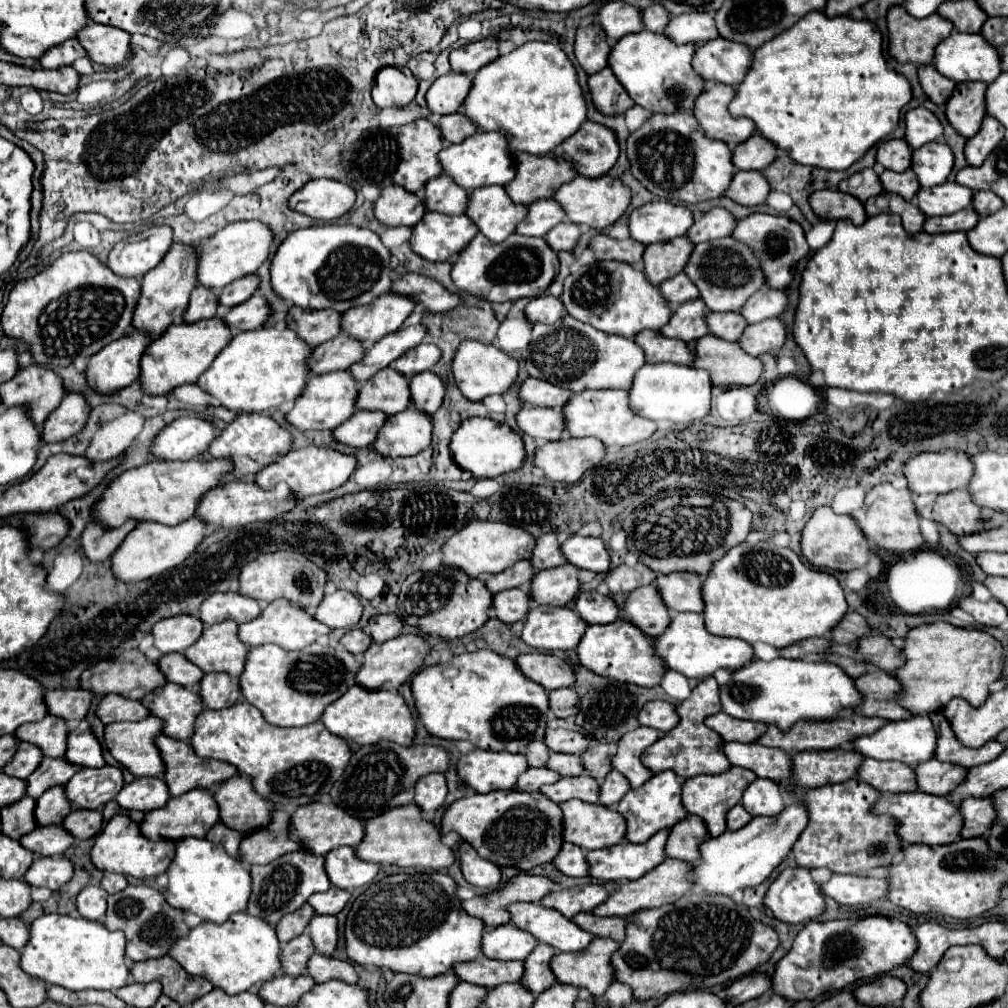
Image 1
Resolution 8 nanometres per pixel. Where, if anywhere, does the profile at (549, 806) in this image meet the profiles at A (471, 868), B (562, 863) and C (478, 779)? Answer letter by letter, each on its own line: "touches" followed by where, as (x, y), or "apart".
A: touches (481, 855)
B: touches (558, 852)
C: touches (495, 789)

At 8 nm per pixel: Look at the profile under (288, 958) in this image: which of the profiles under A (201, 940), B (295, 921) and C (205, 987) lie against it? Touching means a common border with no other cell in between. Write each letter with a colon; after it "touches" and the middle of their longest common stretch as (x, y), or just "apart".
A: touches (280, 959)
B: touches (293, 938)
C: apart

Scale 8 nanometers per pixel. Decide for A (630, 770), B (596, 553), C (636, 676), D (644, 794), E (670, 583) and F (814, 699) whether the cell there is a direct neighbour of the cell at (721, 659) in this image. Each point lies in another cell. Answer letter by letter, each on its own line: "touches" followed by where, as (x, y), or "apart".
A: apart
B: apart
C: touches (659, 655)
D: apart
E: touches (687, 611)
F: touches (743, 666)

